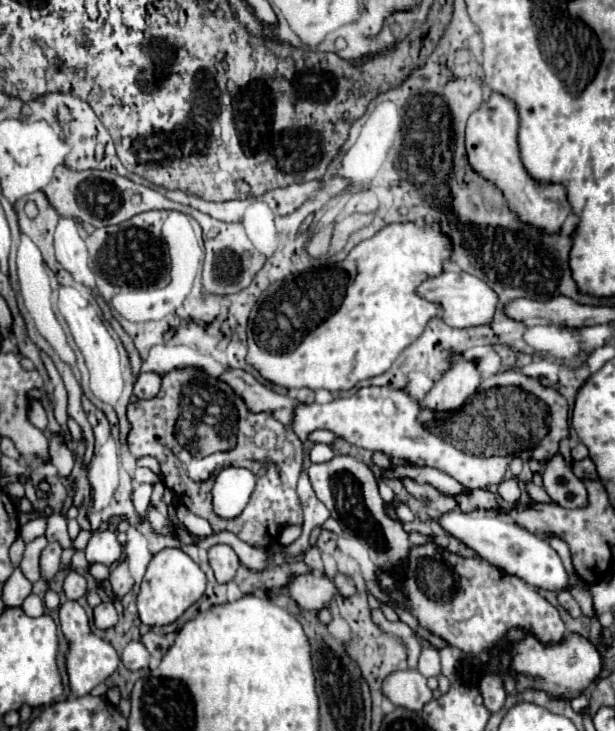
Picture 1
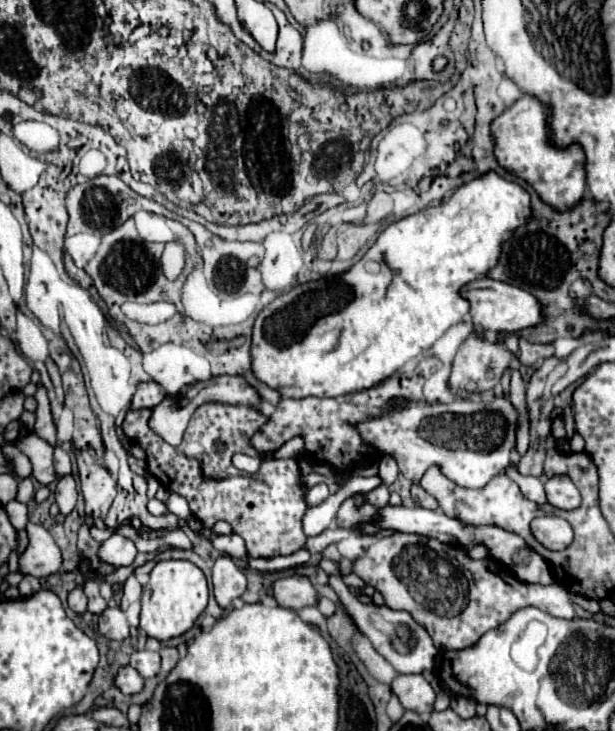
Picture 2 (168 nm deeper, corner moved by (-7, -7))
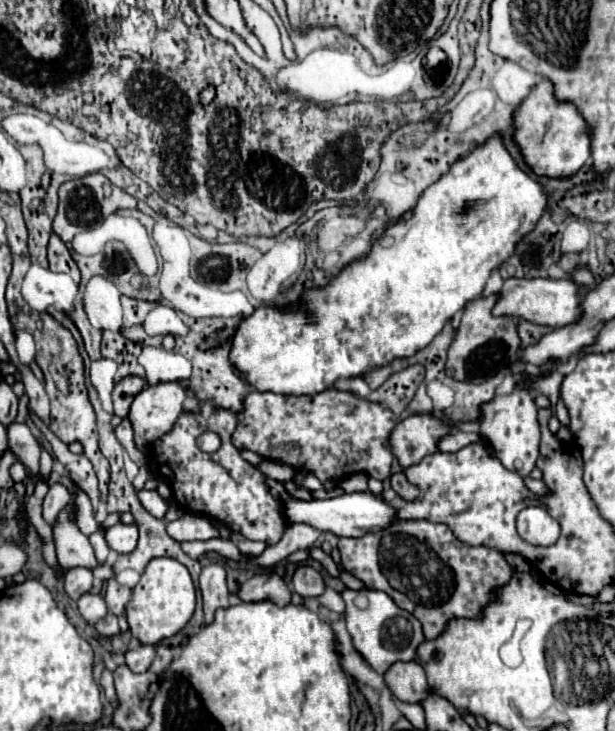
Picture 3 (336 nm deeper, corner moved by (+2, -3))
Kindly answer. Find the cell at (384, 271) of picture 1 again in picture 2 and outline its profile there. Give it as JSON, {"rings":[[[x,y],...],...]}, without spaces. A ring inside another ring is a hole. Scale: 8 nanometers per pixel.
{"rings":[[[487,171],[483,173],[481,177],[469,181],[469,183],[463,183],[461,187],[455,189],[455,193],[447,199],[447,201],[441,201],[439,205],[435,207],[427,207],[419,213],[413,213],[397,223],[391,223],[377,239],[375,247],[353,267],[349,269],[347,273],[343,275],[337,275],[337,277],[327,277],[327,279],[321,279],[321,281],[311,281],[311,283],[305,283],[305,285],[297,285],[293,287],[291,291],[279,295],[273,303],[269,303],[255,319],[255,325],[253,325],[253,343],[251,343],[251,369],[253,369],[253,375],[269,385],[271,389],[279,391],[279,395],[283,397],[291,397],[291,399],[303,399],[303,397],[339,397],[339,395],[349,395],[349,393],[357,393],[357,391],[363,391],[363,389],[369,389],[369,387],[375,387],[377,383],[381,383],[383,379],[387,379],[389,375],[393,375],[399,367],[403,367],[409,359],[417,357],[421,351],[429,349],[451,325],[459,323],[467,313],[469,313],[469,301],[461,297],[461,287],[479,279],[479,277],[485,277],[499,261],[501,257],[501,251],[503,251],[503,243],[507,239],[513,237],[513,233],[527,225],[531,221],[531,195],[529,191],[525,191],[519,183],[513,183],[513,181],[507,181],[503,179],[501,175],[497,175],[495,171]],[[373,255],[379,255],[383,257],[383,261],[395,271],[395,277],[393,281],[389,283],[389,287],[385,289],[385,293],[377,293],[375,289],[369,287],[369,273],[365,269],[367,261],[373,257]],[[405,265],[413,265],[413,269],[405,269]]]}

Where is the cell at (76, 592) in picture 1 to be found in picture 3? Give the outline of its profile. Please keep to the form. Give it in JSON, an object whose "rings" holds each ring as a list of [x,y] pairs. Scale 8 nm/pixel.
{"rings":[[[86,593],[78,599],[78,609],[80,609],[80,615],[90,623],[94,625],[98,619],[102,619],[108,609],[106,609],[106,601],[100,597],[100,595],[94,595],[94,593]]]}

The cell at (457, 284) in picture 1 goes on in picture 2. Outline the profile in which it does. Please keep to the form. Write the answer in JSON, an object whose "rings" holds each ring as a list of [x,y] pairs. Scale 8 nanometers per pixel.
{"rings":[[[483,277],[473,281],[471,285],[463,287],[463,297],[471,301],[471,317],[477,325],[485,331],[503,331],[503,333],[517,333],[527,327],[535,327],[543,319],[543,305],[537,301],[535,295],[529,291],[515,287],[505,281],[495,281],[491,277]]]}

